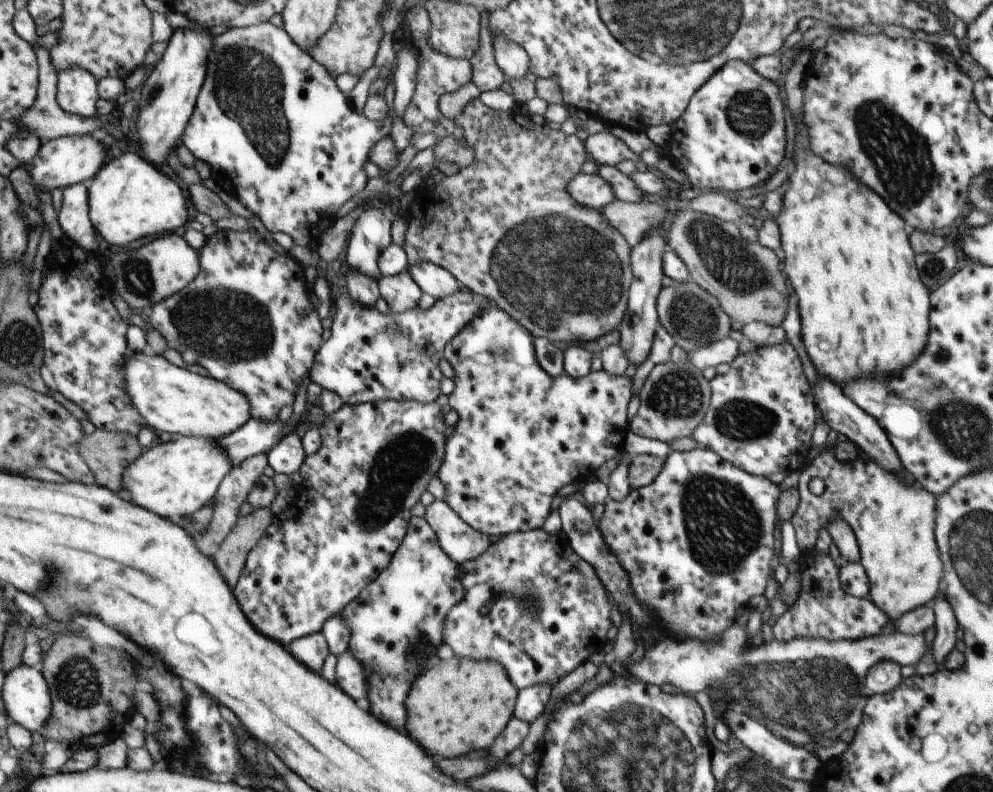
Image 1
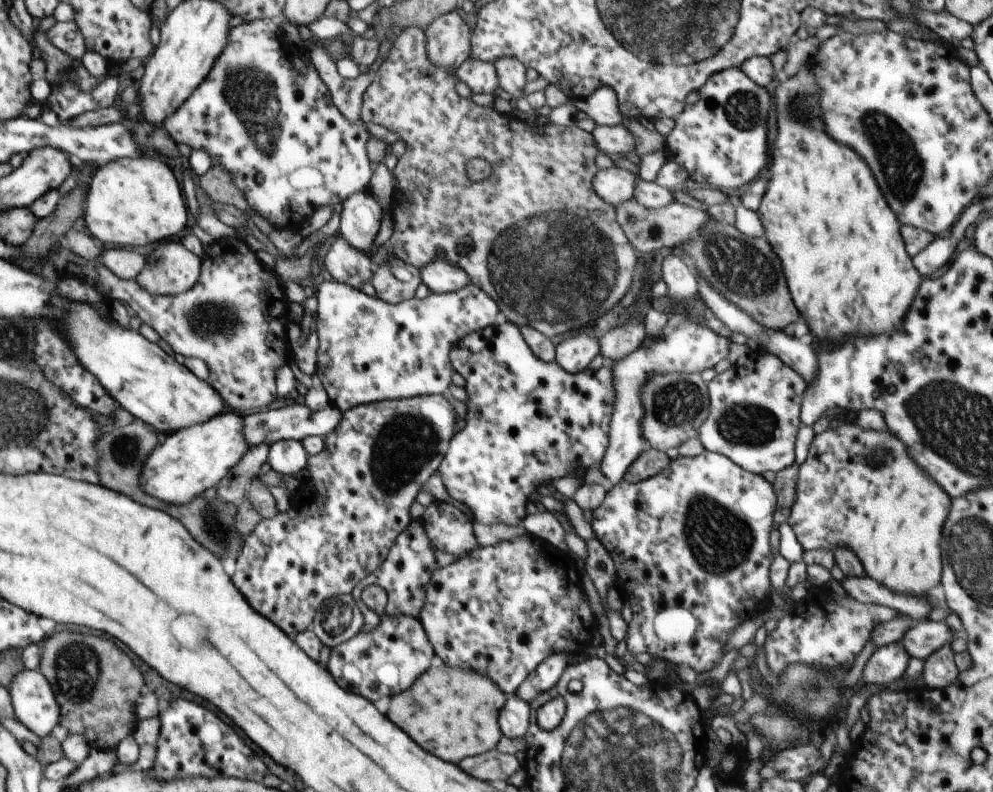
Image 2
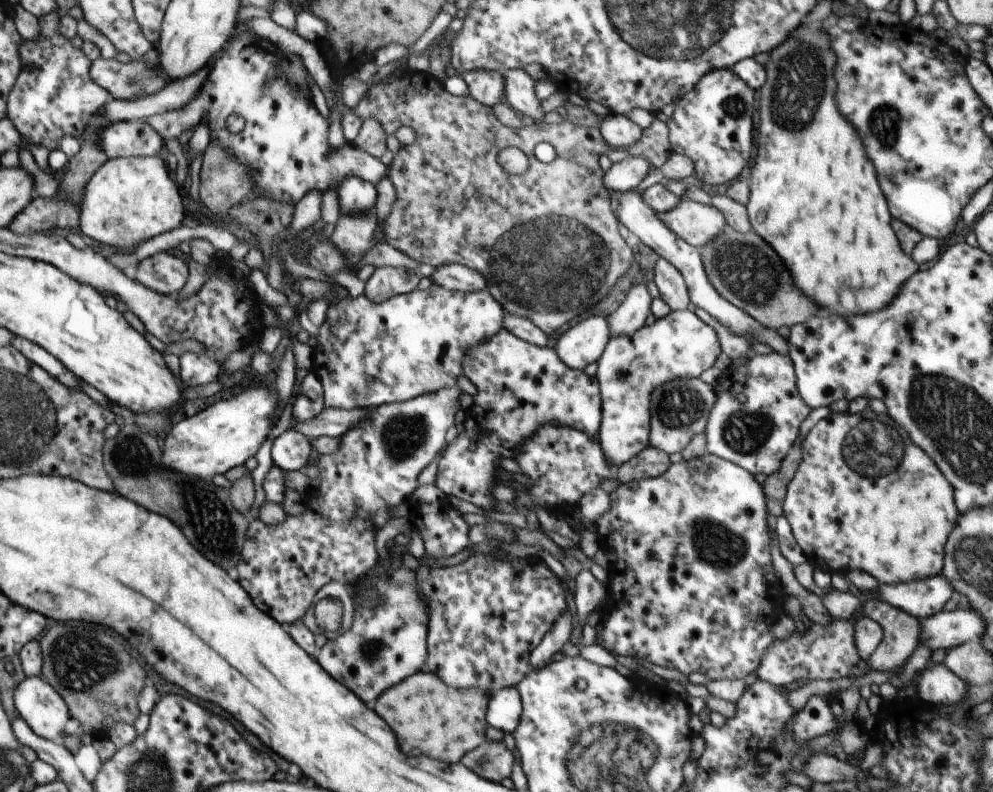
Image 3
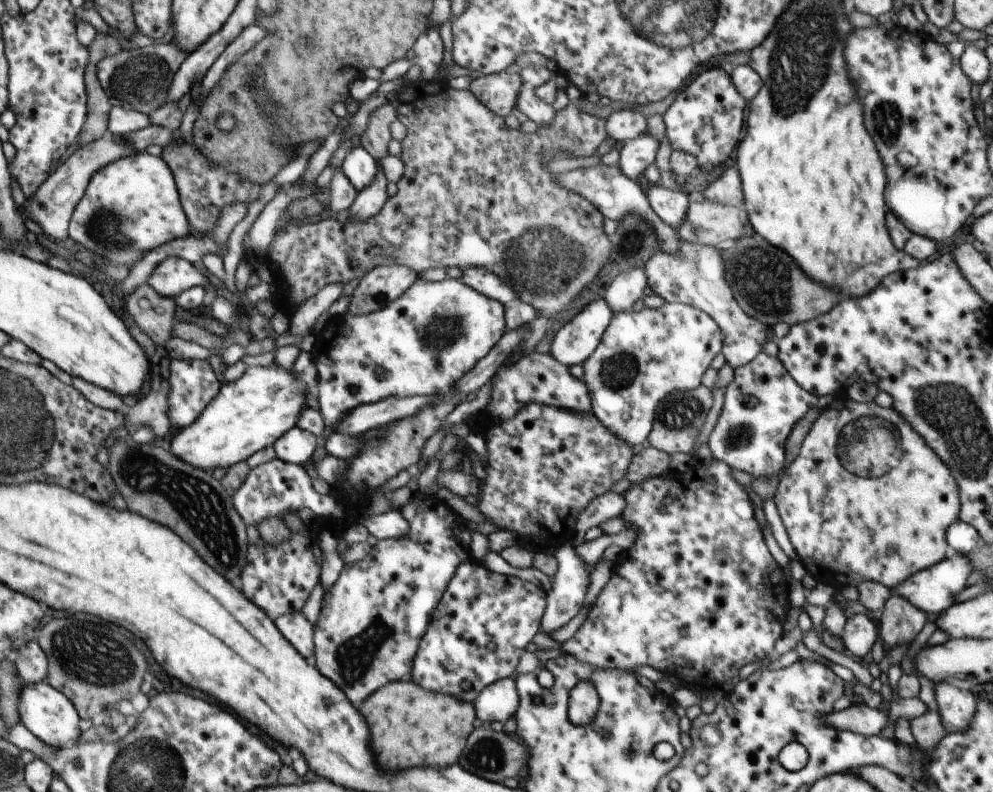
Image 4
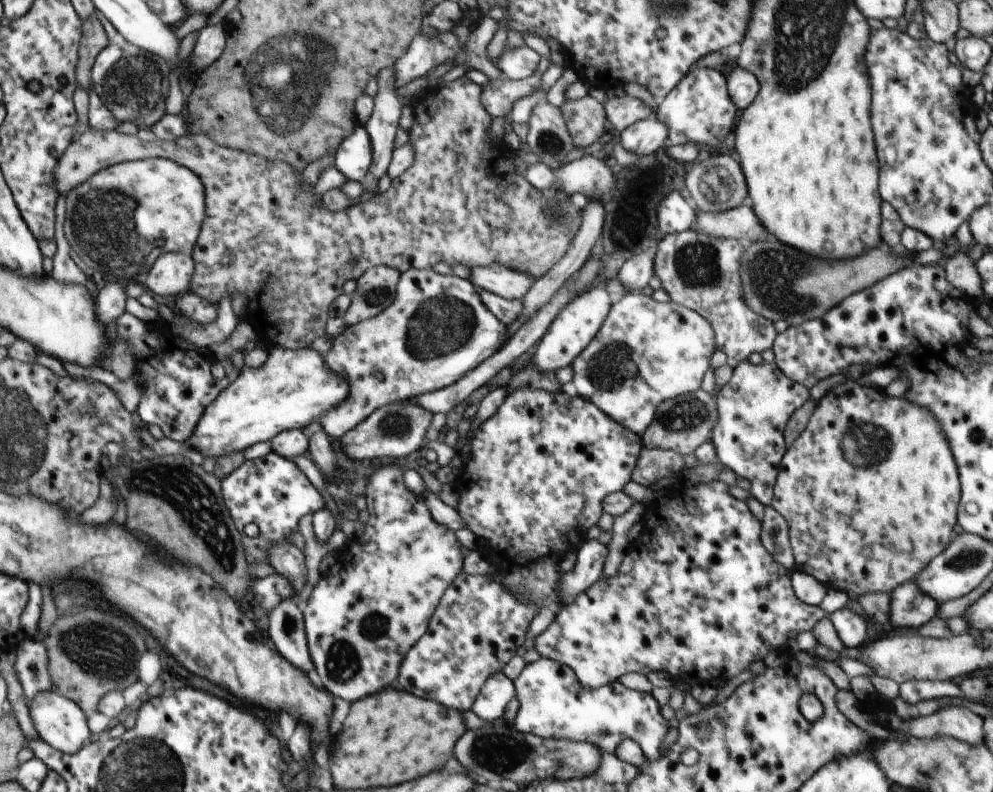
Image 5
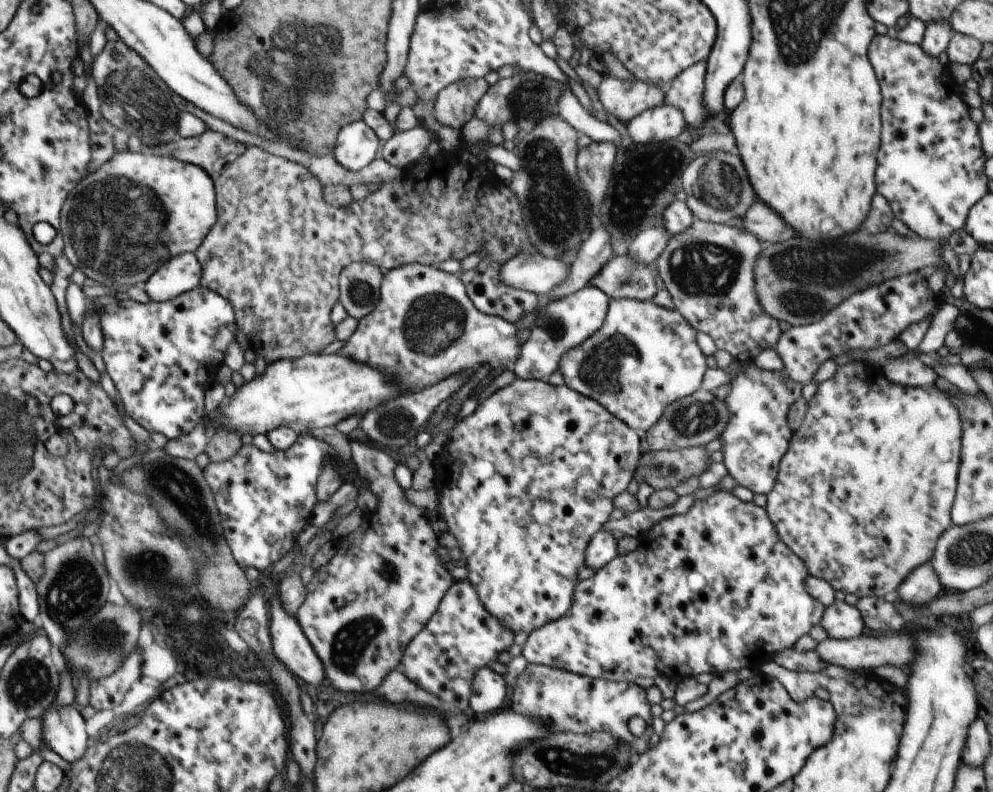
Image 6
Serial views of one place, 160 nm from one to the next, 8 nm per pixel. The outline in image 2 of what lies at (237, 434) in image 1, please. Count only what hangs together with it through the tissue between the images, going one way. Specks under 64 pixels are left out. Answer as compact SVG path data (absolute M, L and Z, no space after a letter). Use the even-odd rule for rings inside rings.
M334 404L328 405L319 411L311 412L306 405L292 405L278 410L267 412L252 412L243 415L243 438L250 447L261 444L271 445L278 441L295 440L301 441L310 435L318 435L324 438L330 431L336 428L340 422L342 411Z

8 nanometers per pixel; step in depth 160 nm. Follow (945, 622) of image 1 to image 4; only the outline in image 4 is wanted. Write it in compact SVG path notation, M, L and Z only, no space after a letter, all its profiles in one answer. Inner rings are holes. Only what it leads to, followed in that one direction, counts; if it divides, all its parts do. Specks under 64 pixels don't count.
M941 682L935 684L935 697L940 706L942 724L947 732L960 732L971 723L976 710L977 693L960 690L957 686Z

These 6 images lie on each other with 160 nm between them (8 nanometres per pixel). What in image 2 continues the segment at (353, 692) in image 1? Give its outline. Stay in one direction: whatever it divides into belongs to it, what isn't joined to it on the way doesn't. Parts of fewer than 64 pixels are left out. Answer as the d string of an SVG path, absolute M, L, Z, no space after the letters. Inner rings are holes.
M384 614L379 625L369 633L360 631L355 637L331 648L328 670L344 690L360 694L372 702L408 690L418 674L424 674L436 656L422 623L414 617Z

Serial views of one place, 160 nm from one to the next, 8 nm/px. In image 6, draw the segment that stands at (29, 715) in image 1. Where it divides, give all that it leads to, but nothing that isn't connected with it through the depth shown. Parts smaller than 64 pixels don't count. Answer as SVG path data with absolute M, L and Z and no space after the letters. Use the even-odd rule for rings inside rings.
M52 705L41 718L42 738L47 747L69 763L85 756L86 724L80 712L72 705Z

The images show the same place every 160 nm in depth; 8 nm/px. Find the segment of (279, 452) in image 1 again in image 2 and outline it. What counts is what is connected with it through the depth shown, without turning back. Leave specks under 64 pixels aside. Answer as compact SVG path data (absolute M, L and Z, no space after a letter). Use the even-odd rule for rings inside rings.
M290 439L271 444L267 460L276 472L296 476L304 470L308 455L301 441Z

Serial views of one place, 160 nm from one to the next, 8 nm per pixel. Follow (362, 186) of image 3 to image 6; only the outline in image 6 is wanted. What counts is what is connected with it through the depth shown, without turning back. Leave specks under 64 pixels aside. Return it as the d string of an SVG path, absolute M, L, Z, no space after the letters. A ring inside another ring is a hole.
M362 120L354 121L339 130L333 155L345 169L359 171L379 157L381 145L370 126Z

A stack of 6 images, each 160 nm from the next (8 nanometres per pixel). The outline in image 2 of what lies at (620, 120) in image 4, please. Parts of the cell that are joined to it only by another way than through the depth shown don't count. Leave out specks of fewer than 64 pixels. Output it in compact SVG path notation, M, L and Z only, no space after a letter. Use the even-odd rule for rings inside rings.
M596 125L596 128L591 133L600 152L610 157L625 156L634 158L634 137L624 125Z

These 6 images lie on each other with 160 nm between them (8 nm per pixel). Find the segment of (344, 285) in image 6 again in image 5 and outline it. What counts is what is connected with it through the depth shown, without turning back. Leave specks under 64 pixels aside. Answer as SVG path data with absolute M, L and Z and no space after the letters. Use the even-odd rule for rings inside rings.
M375 266L366 269L360 278L357 278L356 290L351 294L351 303L343 316L346 325L355 325L360 321L375 317L386 307L391 305L395 297L395 290L402 273L389 266Z

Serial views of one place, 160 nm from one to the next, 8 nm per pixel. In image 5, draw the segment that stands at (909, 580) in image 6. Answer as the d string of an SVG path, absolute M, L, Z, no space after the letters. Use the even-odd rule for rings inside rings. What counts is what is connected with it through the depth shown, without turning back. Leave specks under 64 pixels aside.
M915 580L897 586L891 594L889 627L920 628L937 615L940 604L925 595Z

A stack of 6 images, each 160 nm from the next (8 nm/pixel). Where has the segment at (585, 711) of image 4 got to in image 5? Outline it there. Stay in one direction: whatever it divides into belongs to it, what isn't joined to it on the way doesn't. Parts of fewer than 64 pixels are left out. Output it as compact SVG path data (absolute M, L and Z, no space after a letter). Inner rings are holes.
M720 480L709 483L698 483L688 486L680 495L677 494L668 500L667 504L651 505L644 512L642 521L643 534L632 542L626 551L618 574L611 577L602 576L588 590L576 597L576 600L569 605L562 606L556 611L556 616L547 630L535 638L535 647L544 658L549 658L563 665L568 665L578 677L582 688L594 690L601 686L617 681L622 674L628 672L639 672L648 674L650 671L666 672L669 677L676 676L682 680L688 680L690 676L696 682L714 687L722 687L725 683L734 678L740 672L748 670L752 662L766 658L773 650L786 646L788 638L796 637L800 632L811 631L814 625L825 613L816 605L809 605L802 602L795 594L791 583L792 572L788 572L785 566L774 560L774 557L766 550L761 541L762 525L748 509L746 502L735 499L728 491L728 485Z

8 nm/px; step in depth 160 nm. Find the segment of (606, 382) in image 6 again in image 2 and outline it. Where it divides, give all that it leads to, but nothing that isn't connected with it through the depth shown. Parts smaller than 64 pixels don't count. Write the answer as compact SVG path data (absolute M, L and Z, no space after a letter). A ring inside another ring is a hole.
M686 319L669 335L662 334L654 338L654 343L649 348L639 347L634 353L627 355L625 359L619 359L612 365L617 398L609 424L609 445L600 464L601 471L612 484L617 485L623 481L628 467L648 447L641 429L644 414L641 390L647 378L653 374L671 372L701 373L706 368L716 366L720 360L728 358L730 343L728 337L720 336L709 327L697 325L690 319Z

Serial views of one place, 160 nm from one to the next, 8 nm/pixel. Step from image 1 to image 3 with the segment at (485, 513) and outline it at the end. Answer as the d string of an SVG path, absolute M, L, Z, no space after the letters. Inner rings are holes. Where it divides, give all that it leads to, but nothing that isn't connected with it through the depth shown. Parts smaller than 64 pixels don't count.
M500 329L493 337L478 343L470 349L462 361L463 375L472 381L472 384L476 386L476 395L473 396L472 404L468 411L464 412L466 419L464 424L466 425L467 432L460 433L454 440L447 445L443 450L442 454L438 458L438 474L437 474L437 484L436 486L442 490L447 496L456 496L456 498L461 498L462 500L467 500L472 502L476 506L480 506L484 510L495 510L496 502L498 501L496 497L493 496L493 487L498 485L495 475L495 470L500 467L499 462L501 458L512 458L514 459L519 455L521 447L523 444L536 433L545 423L553 423L554 425L562 427L570 427L571 429L576 429L589 435L590 439L596 439L599 436L599 430L602 422L602 397L601 390L598 379L596 377L591 377L584 373L580 369L571 369L566 366L560 357L556 354L553 348L548 347L537 347L531 345L525 340L519 339L514 336L508 329Z

